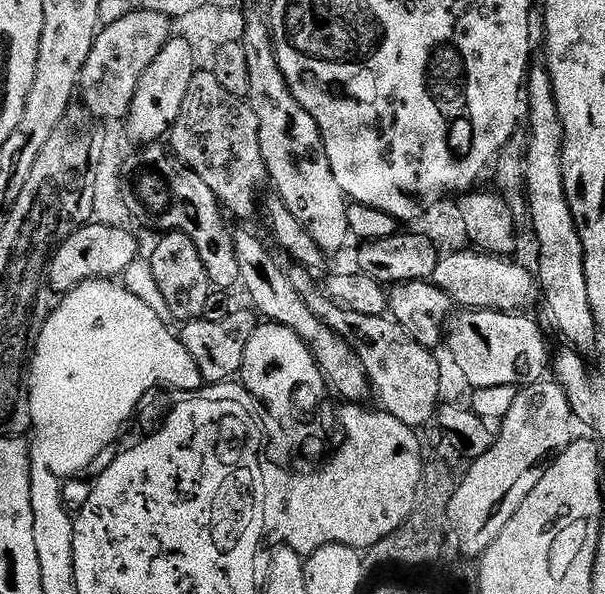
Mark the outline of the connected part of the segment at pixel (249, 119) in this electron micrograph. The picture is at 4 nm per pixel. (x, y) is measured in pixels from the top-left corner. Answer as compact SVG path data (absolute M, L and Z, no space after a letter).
M196 71L189 90L185 96L184 105L181 106L179 120L169 133L169 148L177 157L180 164L186 164L188 168L205 182L213 190L213 194L219 199L220 205L228 213L236 212L239 216L251 216L257 212L255 199L259 196L259 187L268 183L267 163L261 154L261 138L259 137L259 123L257 114L252 110L246 99L229 94L221 82L217 82L214 71Z

